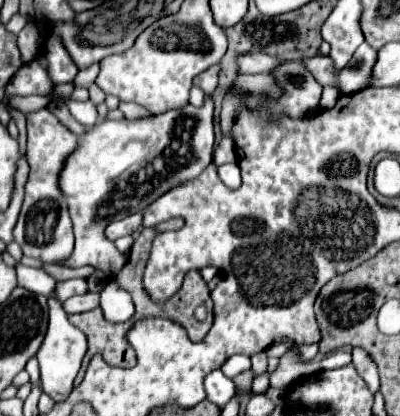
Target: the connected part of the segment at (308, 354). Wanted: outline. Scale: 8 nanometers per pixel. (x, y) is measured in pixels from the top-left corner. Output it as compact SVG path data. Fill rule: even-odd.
M293 345L293 347L289 347L289 351L293 351L293 349L297 349L297 351L299 351L299 357L305 359L305 361L315 359L315 355L317 355L317 351L319 351L317 345Z

